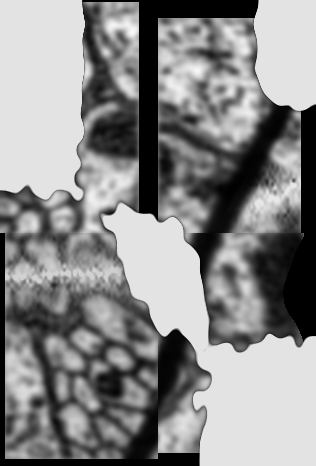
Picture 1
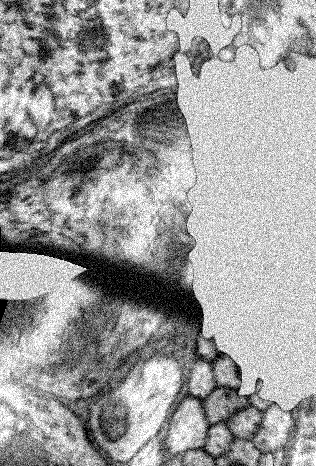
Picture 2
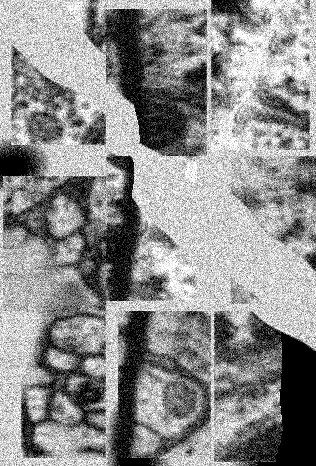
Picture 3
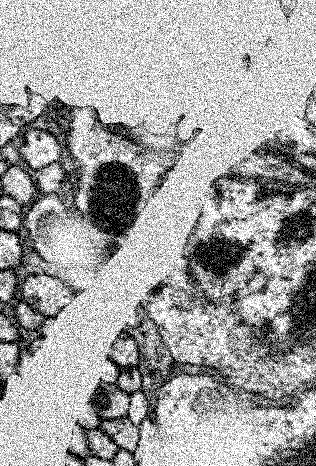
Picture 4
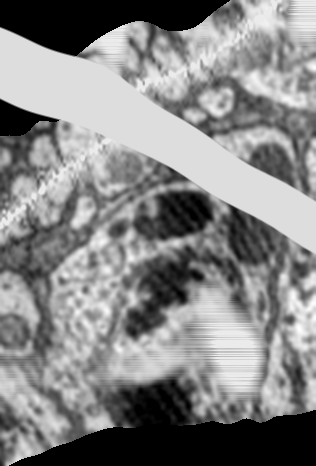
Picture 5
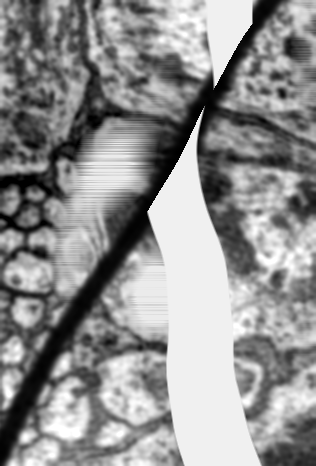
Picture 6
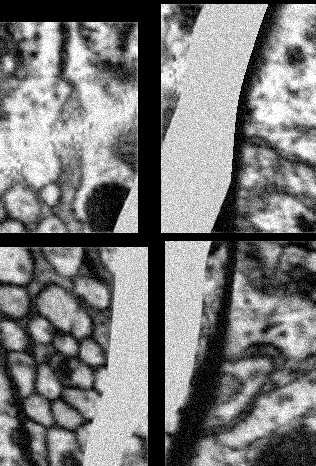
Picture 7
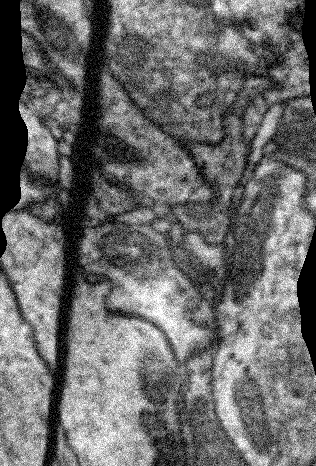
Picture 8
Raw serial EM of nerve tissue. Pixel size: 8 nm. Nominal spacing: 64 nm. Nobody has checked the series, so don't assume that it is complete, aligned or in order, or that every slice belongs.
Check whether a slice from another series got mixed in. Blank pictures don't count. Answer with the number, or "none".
8

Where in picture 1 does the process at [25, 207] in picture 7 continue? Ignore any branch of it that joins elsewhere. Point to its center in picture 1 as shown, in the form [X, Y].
[29, 228]

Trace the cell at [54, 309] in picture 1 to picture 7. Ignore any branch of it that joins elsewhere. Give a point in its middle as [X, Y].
[13, 300]

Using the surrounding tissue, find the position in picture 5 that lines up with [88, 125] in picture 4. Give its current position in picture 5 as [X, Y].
[252, 137]

